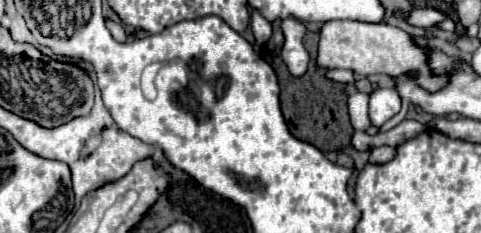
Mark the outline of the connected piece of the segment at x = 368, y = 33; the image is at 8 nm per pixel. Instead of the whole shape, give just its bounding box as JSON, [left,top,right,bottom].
[316,20,448,92]

